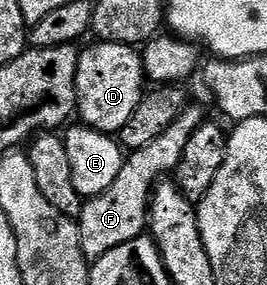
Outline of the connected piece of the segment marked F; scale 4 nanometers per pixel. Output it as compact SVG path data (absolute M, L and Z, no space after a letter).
M194 105L187 106L182 115L176 117L176 121L172 121L172 125L168 125L168 129L164 129L164 133L160 133L160 137L156 137L156 141L144 145L144 149L129 152L123 158L120 174L117 175L116 181L112 181L112 185L108 185L108 189L104 189L104 193L83 202L82 212L76 216L76 222L80 233L82 252L86 255L87 260L99 259L104 257L104 253L116 249L116 245L124 245L133 239L143 238L150 217L150 196L154 194L154 189L160 180L169 176L180 165L180 157L184 157L184 148L188 146L188 137L192 137L192 133L196 133L196 129L203 122L204 115L202 115L201 109Z

